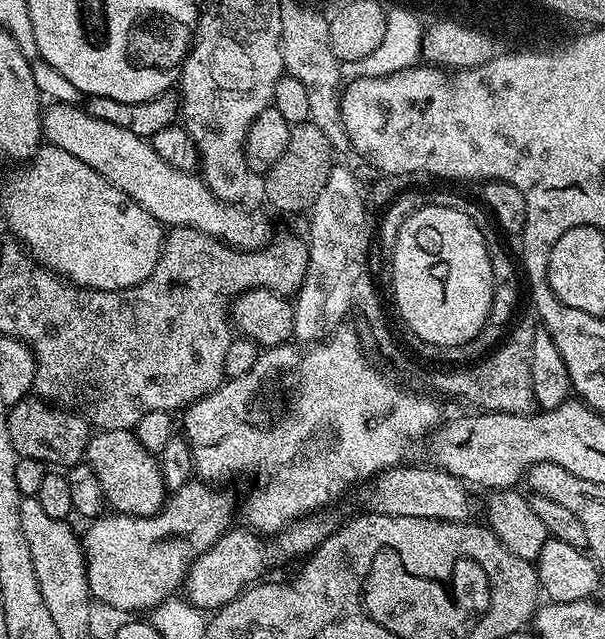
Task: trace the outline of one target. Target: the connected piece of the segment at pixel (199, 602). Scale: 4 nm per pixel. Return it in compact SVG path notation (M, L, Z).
M231 529L218 536L218 540L190 566L184 582L184 595L192 606L213 613L265 576L262 574L270 563L270 551L264 541L266 539L249 529L241 530Z

